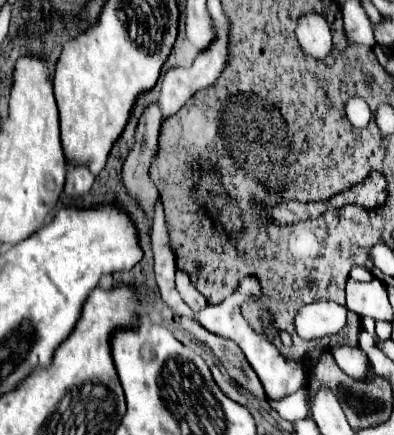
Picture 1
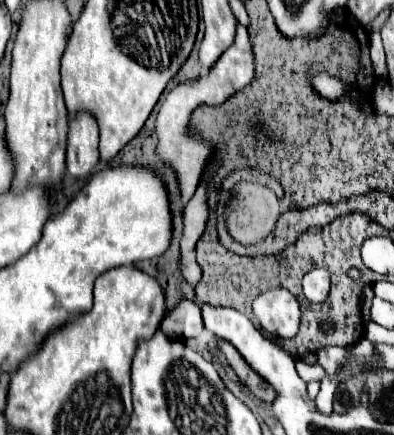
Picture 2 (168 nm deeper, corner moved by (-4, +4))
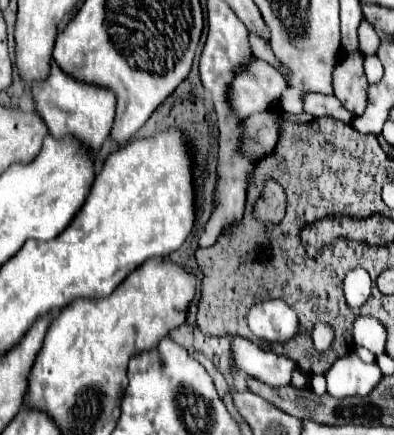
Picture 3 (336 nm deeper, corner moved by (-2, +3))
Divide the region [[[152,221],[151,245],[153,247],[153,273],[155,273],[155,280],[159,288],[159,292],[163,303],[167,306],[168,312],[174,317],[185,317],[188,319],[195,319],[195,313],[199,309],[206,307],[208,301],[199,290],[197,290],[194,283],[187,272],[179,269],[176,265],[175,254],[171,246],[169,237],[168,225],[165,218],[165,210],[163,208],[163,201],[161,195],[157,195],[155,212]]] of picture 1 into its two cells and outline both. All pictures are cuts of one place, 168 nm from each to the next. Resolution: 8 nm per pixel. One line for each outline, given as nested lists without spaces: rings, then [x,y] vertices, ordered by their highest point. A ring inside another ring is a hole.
[[[157,195],[155,212],[152,221],[151,245],[153,247],[153,273],[163,303],[174,317],[195,319],[195,313],[182,300],[176,288],[176,260],[171,246],[168,225],[161,195]]]
[[[179,267],[176,268],[175,272],[175,283],[182,300],[185,304],[188,304],[194,313],[198,313],[199,309],[206,307],[208,301],[204,299],[203,294],[191,282],[189,274],[184,272],[183,269],[179,269]]]

